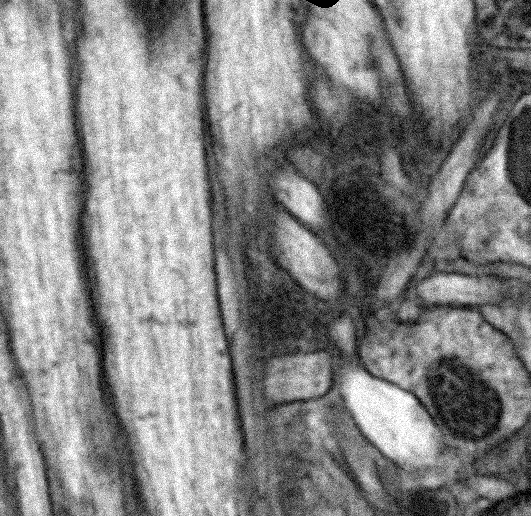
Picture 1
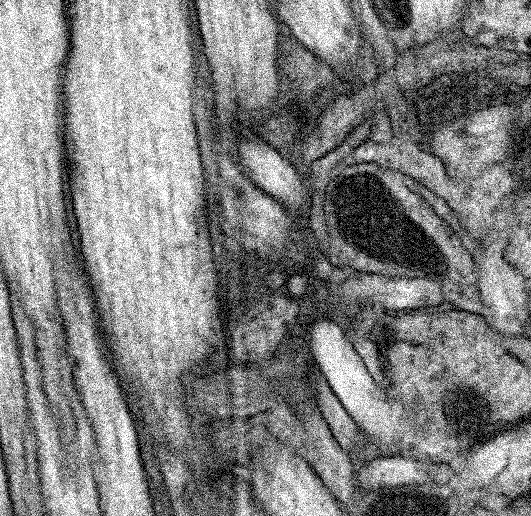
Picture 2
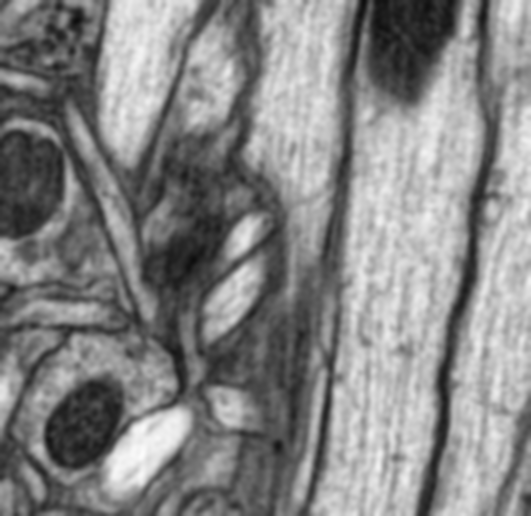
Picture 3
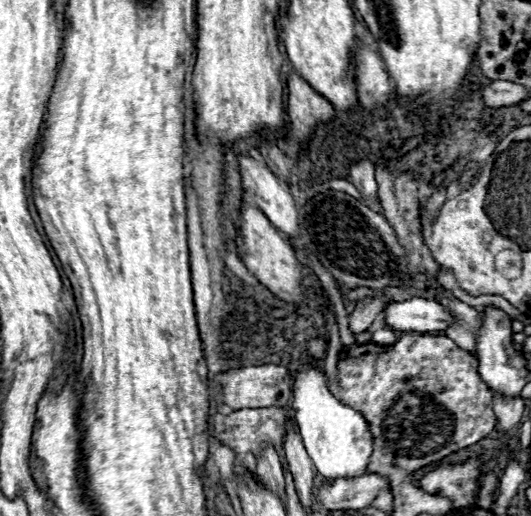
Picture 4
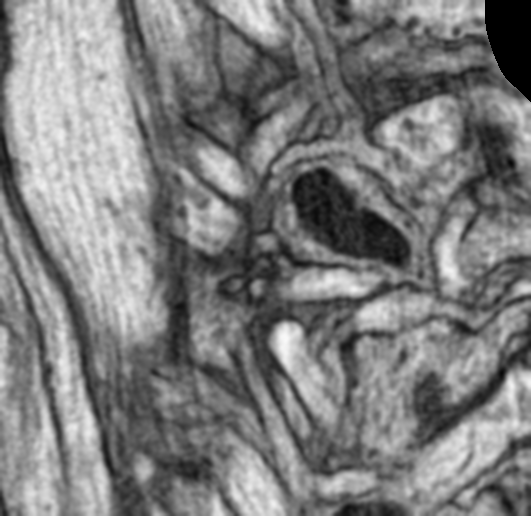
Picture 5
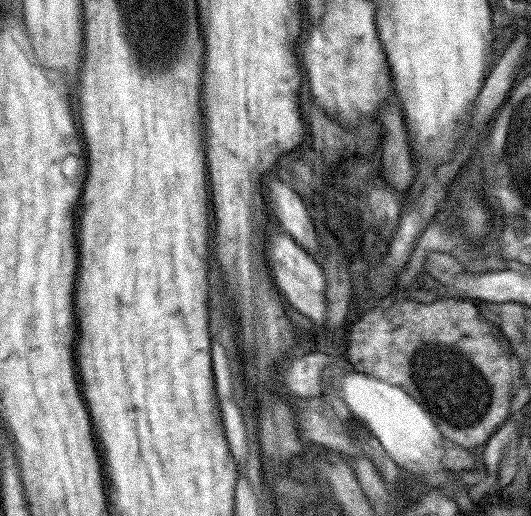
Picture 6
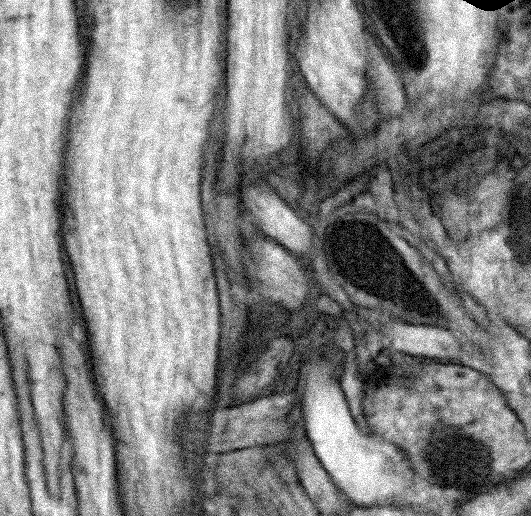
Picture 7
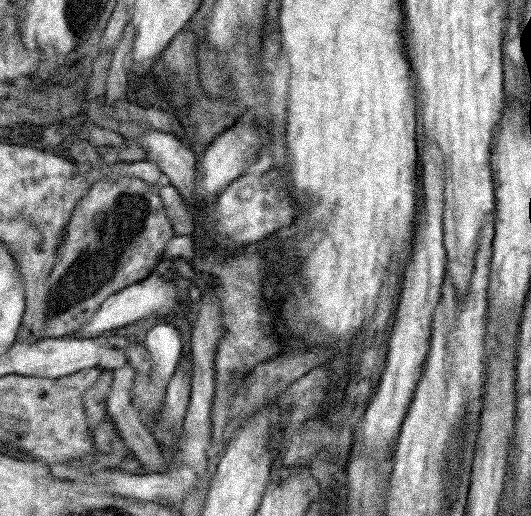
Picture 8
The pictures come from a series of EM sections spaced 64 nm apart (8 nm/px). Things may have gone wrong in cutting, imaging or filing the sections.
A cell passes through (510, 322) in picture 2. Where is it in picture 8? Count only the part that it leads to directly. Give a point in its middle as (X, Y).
(4, 279)

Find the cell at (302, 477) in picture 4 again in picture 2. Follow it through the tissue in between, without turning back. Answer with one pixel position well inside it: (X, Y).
(346, 432)

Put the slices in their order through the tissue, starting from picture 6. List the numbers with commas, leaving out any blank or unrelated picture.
6, 3, 1, 4, 7, 2, 5, 8

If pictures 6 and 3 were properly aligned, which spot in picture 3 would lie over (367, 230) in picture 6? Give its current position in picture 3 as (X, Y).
(164, 253)

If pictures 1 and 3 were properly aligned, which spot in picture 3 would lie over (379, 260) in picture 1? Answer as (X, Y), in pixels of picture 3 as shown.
(167, 298)

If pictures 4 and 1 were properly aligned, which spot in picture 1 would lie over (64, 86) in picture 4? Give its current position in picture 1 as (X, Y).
(85, 93)

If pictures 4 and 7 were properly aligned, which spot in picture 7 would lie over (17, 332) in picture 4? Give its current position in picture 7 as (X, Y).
(23, 359)

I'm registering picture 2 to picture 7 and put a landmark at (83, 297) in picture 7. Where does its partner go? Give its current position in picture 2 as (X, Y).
(88, 263)

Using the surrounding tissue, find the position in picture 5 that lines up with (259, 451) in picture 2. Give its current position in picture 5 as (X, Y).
(231, 453)

